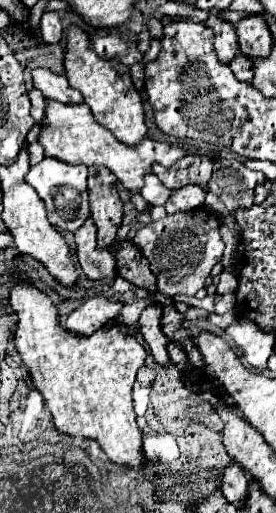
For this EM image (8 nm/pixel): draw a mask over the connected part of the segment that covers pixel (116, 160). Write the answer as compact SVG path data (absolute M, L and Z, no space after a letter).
M45 99L45 125L41 125L39 131L39 145L45 149L45 155L57 157L67 163L81 163L85 167L101 165L107 167L111 173L117 175L117 179L123 183L123 187L131 193L141 191L143 187L143 175L151 169L153 161L161 165L173 165L177 159L185 155L183 149L169 143L159 143L153 139L143 139L137 145L121 143L107 127L99 125L93 115L89 113L89 107L85 103L79 105L65 105L55 99Z

